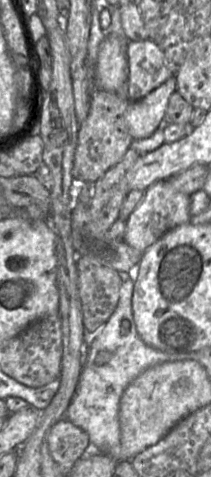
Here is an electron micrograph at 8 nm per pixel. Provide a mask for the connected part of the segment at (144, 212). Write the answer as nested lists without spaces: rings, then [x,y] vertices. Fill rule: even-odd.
[[[169,180],[154,183],[144,191],[143,199],[126,220],[123,240],[144,253],[168,231],[190,221],[190,201],[190,195],[176,190]]]

